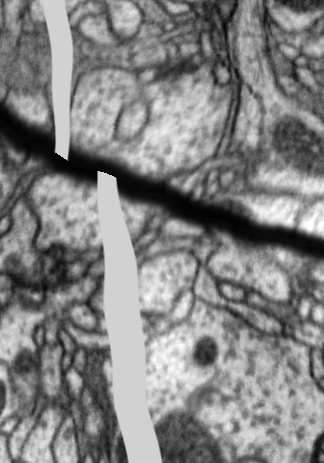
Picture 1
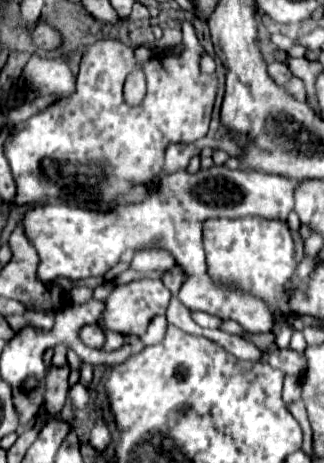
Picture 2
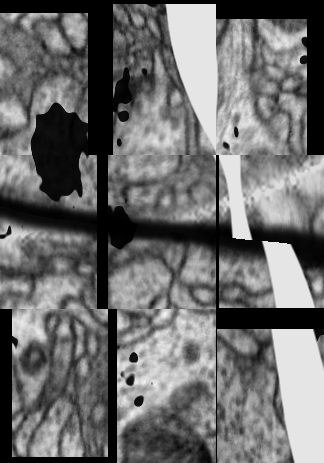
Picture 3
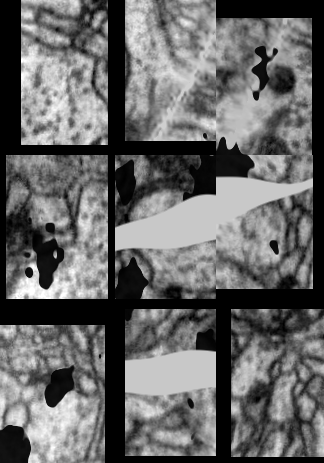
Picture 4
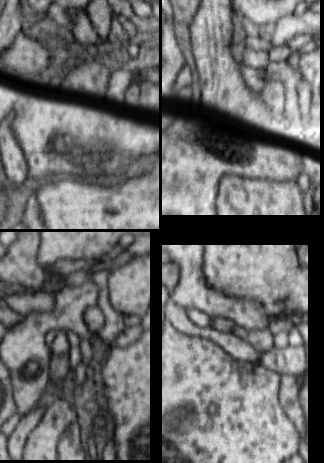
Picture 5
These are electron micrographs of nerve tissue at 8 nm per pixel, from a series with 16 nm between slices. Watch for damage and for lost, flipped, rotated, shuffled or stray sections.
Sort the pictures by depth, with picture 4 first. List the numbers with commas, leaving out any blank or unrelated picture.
4, 1, 2, 3, 5

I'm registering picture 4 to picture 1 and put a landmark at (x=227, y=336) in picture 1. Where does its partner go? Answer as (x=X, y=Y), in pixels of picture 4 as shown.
(x=305, y=67)

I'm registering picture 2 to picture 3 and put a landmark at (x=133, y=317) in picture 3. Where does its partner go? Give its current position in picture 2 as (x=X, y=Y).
(x=123, y=335)

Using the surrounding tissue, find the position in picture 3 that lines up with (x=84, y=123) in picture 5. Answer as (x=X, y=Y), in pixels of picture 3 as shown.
(x=30, y=178)

